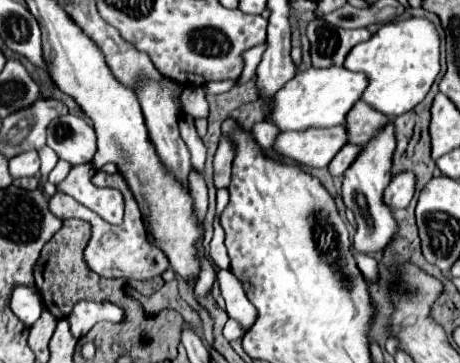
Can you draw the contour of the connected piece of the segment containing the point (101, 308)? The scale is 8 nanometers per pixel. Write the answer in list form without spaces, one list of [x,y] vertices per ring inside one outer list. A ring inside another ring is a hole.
[[[79,301],[73,313],[67,317],[71,325],[71,333],[81,339],[95,323],[99,321],[121,321],[123,311],[113,303],[93,303],[93,301]]]

